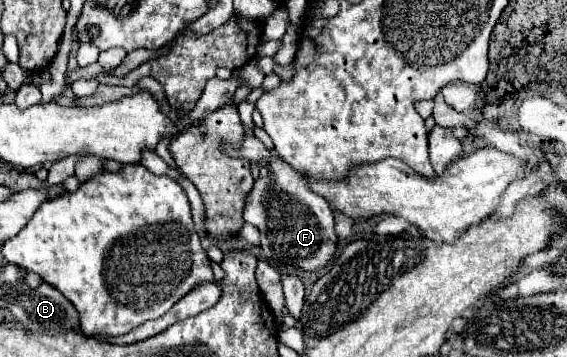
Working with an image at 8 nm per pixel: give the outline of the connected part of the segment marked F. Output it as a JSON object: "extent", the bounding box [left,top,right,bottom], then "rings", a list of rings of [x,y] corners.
{"extent":[244,160,338,272],"rings":[[[274,160],[266,176],[260,176],[248,194],[244,220],[260,230],[264,256],[276,264],[288,264],[304,272],[324,268],[336,254],[338,236],[334,230],[334,212],[330,204],[306,188],[306,178],[284,160]]]}

